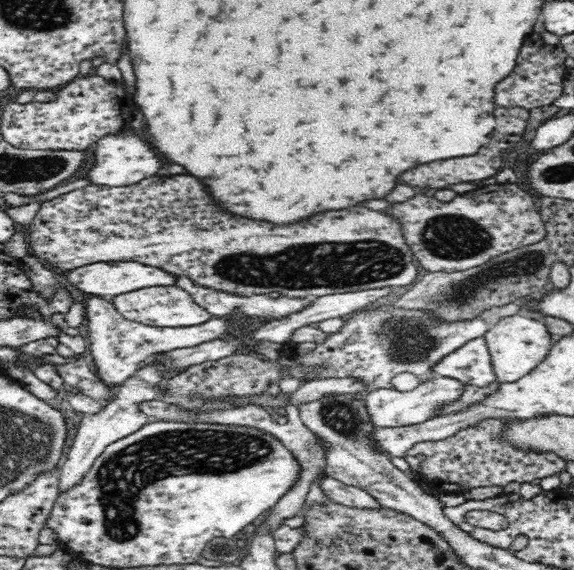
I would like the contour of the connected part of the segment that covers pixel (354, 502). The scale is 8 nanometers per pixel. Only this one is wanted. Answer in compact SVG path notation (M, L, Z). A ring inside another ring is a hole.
M325 476L320 482L320 487L325 496L333 503L365 509L380 509L383 507L365 489L345 484L333 477Z

